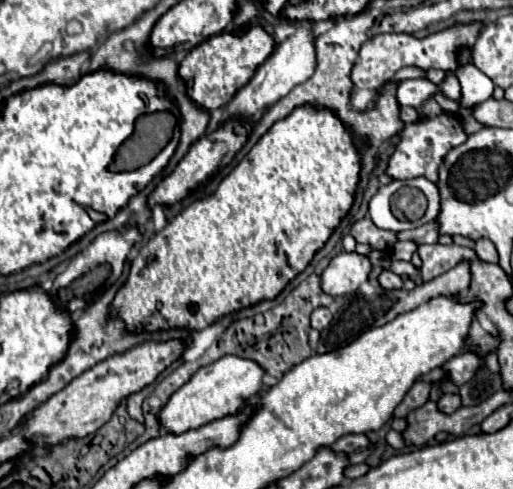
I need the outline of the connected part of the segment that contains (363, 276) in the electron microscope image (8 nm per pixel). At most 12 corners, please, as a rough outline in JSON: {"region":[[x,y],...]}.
{"region":[[337,254],[321,276],[329,296],[355,292],[369,276],[369,258]]}

